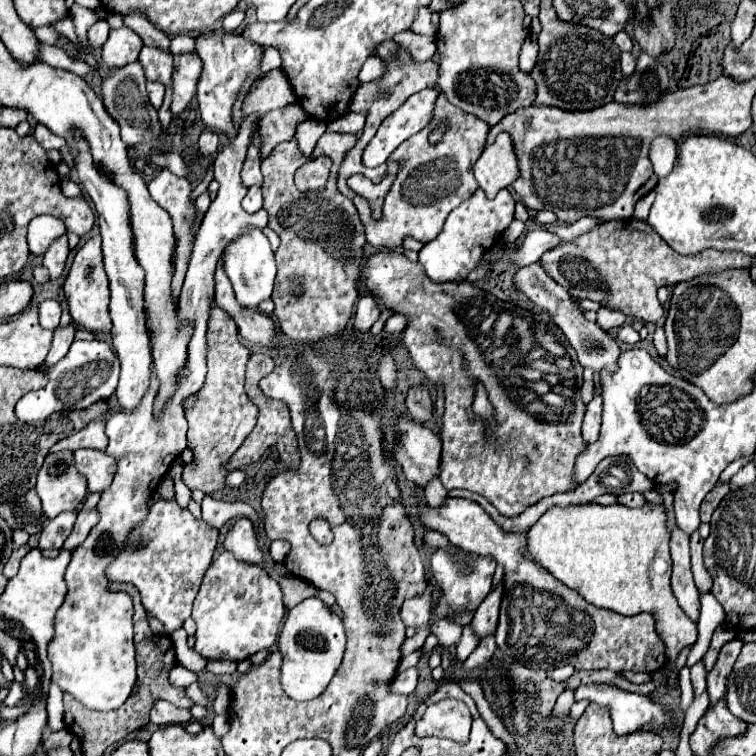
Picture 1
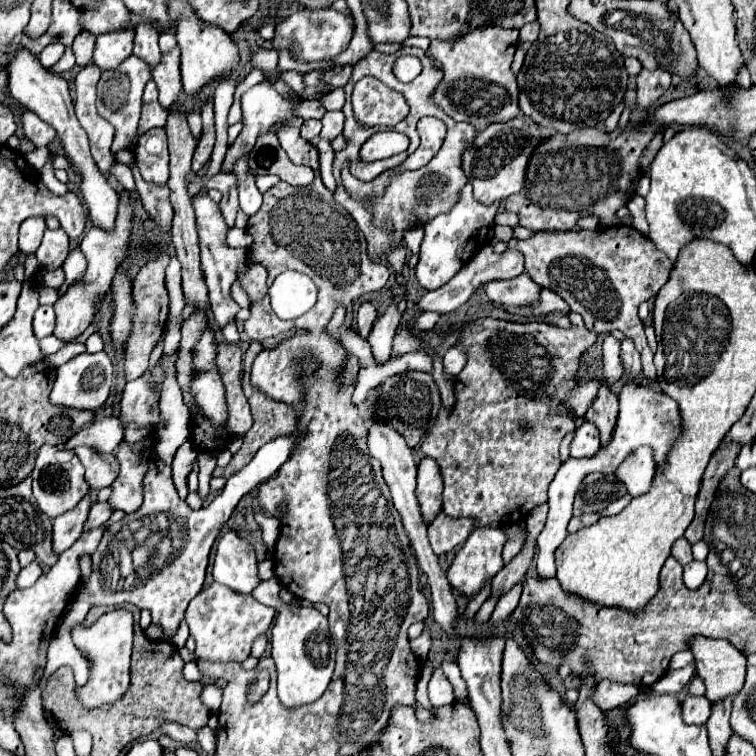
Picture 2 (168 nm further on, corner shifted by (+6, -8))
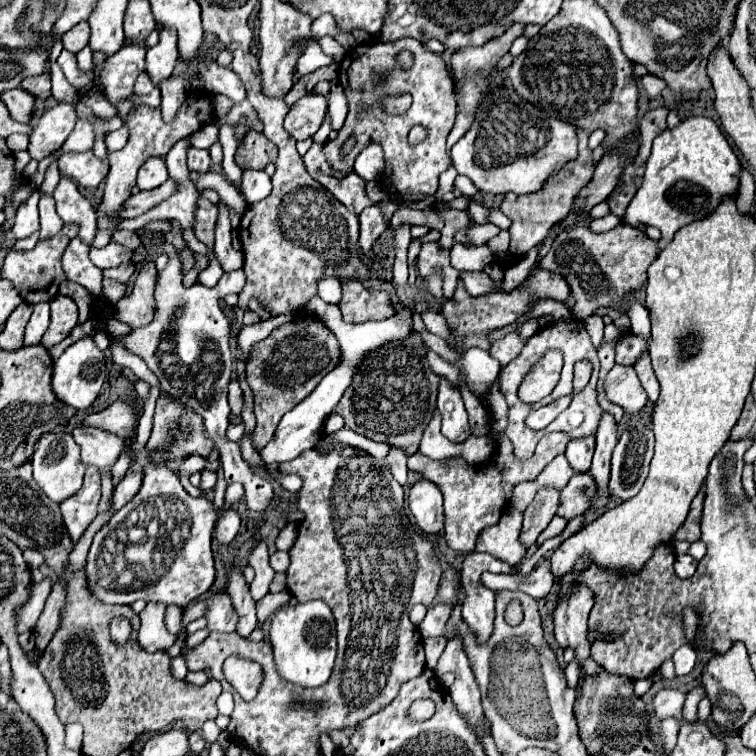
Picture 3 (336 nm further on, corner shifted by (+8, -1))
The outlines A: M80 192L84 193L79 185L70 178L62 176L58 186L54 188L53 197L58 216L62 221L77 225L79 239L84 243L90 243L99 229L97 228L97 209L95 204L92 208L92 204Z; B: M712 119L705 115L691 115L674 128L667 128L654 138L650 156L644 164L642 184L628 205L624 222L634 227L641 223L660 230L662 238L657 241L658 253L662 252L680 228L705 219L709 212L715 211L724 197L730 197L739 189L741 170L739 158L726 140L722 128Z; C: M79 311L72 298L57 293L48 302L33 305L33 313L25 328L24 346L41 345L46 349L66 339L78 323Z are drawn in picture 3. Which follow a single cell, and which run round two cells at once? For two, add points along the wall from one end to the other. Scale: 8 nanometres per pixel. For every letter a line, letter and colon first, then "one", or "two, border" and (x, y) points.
A: one
B: one
C: two, border (49, 303), (49, 321), (41, 336), (41, 344)

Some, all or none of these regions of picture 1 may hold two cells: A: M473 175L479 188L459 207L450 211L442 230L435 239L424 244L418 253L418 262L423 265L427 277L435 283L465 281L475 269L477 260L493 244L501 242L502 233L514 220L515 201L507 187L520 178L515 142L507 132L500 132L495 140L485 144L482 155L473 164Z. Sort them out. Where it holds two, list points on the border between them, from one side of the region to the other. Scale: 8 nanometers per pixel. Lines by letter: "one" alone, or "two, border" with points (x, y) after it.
A: two, border (479, 188), (483, 190), (487, 198), (493, 198), (502, 188), (506, 189)

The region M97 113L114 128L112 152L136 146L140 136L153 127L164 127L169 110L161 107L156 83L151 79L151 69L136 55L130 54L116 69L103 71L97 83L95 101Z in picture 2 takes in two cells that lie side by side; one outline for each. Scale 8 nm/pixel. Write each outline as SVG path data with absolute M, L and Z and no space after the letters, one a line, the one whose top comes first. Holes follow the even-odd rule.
M130 54L116 69L103 71L97 83L97 98L95 101L97 113L114 128L112 152L130 149L139 141L139 122L143 107L143 92L151 79L151 69L147 63L136 55Z
M149 79L143 92L143 107L139 122L139 136L153 127L164 127L169 110L161 107L159 92L153 79Z

